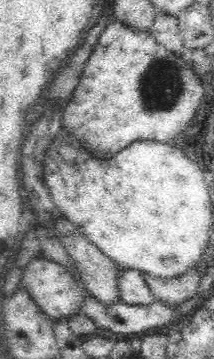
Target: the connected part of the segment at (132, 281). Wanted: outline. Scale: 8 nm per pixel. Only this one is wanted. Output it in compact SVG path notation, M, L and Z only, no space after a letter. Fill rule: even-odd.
M119 270L115 279L118 299L133 306L147 306L154 303L153 294L149 292L142 276L143 273L135 270Z

